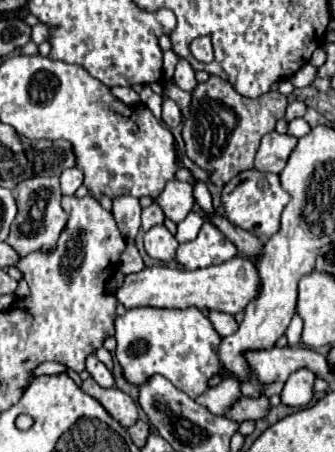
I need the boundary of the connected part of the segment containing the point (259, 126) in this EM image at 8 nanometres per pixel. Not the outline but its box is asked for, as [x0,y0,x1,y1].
[182,76,288,186]

